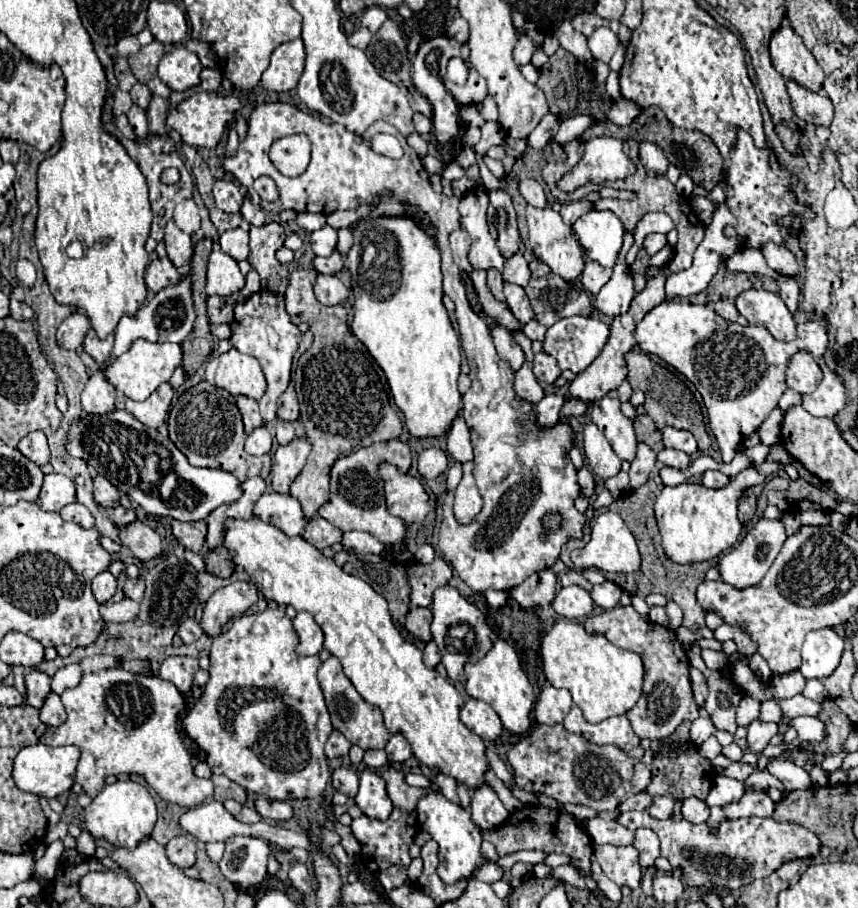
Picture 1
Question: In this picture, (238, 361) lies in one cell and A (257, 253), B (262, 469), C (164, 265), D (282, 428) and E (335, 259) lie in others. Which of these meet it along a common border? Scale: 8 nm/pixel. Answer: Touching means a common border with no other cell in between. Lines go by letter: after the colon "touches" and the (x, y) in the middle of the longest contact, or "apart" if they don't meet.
A: apart
B: touches (221, 388)
C: apart
D: apart
E: apart

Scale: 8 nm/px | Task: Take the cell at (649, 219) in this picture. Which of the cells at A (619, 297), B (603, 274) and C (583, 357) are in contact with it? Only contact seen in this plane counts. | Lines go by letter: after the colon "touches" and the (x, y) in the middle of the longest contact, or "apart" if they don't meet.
A: touches (625, 260)
B: apart
C: apart

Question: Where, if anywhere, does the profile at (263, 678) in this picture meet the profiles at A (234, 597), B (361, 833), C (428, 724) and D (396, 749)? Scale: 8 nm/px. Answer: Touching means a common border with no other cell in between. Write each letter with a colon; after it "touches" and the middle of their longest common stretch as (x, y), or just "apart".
A: touches (238, 615)
B: apart
C: touches (276, 604)
D: apart

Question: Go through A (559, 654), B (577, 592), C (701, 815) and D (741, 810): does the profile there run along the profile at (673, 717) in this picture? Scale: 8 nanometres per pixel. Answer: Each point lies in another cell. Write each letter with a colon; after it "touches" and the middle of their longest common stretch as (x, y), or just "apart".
A: touches (627, 650)
B: touches (589, 615)
C: apart
D: apart

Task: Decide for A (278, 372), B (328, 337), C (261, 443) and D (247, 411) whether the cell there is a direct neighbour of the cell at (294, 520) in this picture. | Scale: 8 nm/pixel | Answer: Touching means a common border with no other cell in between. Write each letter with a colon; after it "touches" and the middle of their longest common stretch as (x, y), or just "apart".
A: apart
B: touches (299, 504)
C: apart
D: apart

